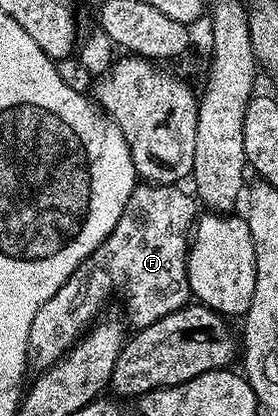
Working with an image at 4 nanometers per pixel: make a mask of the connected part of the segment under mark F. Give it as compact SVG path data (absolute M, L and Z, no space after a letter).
M136 185L127 199L127 207L123 207L123 215L119 215L119 223L115 223L115 231L111 231L111 235L103 239L100 247L70 275L67 283L63 283L63 287L59 287L59 291L55 291L55 295L51 295L51 299L47 299L47 303L43 303L43 307L39 307L39 312L35 314L27 343L29 365L32 368L37 368L37 371L50 369L58 359L64 357L72 349L73 344L80 341L90 326L102 316L101 308L108 303L109 296L116 289L121 289L122 295L125 296L125 309L129 312L127 321L134 330L147 327L151 323L159 323L163 315L171 315L190 304L187 255L191 230L199 216L199 205L190 194L189 197L177 185Z

